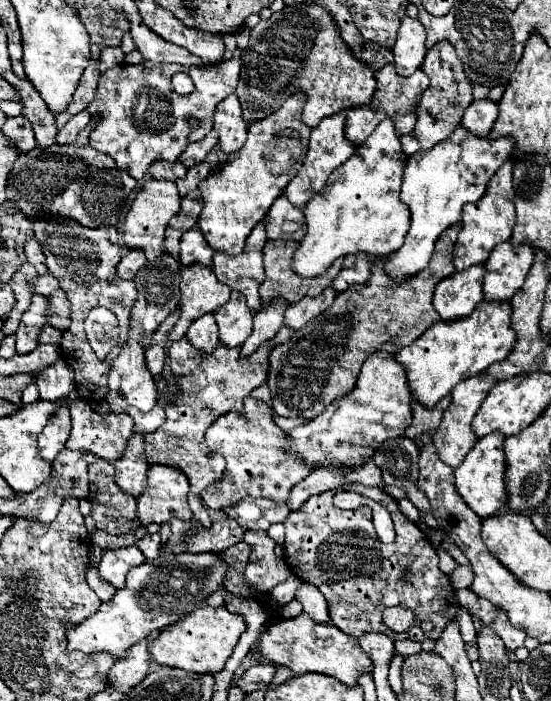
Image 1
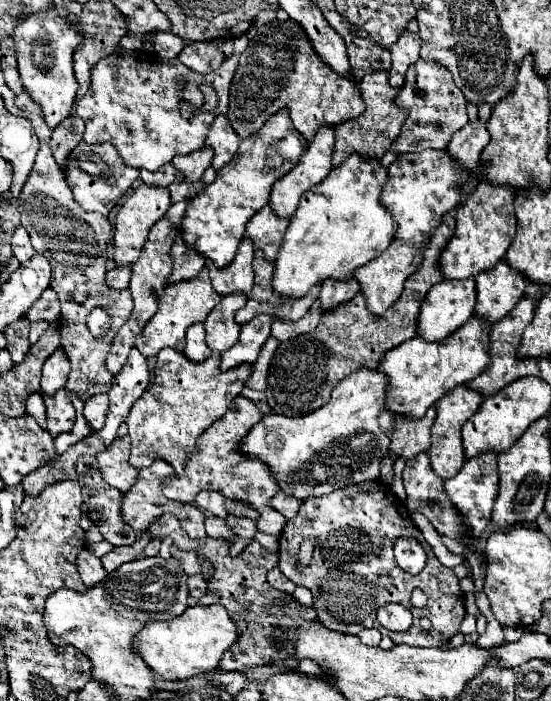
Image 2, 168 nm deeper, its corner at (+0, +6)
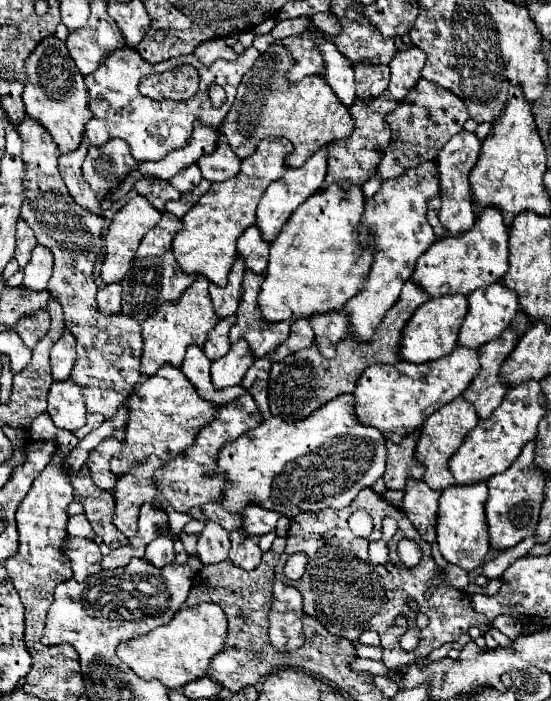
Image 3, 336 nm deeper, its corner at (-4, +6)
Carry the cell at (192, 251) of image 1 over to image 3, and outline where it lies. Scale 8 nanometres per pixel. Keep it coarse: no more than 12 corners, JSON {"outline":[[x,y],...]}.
{"outline":[[171,251],[133,259],[119,313],[143,323],[195,281]]}

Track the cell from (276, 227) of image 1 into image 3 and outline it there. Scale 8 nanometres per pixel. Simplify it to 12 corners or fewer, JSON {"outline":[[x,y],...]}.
{"outline":[[249,227],[237,241],[245,269],[261,275],[267,269],[269,243]]}

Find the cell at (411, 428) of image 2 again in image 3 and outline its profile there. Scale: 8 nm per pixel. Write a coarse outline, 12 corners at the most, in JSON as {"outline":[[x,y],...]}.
{"outline":[[419,431],[403,443],[387,443],[387,489],[405,489],[407,479],[421,479],[415,459]]}

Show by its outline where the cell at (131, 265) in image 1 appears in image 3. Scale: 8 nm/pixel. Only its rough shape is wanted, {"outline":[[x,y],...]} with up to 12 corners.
{"outline":[[121,285],[99,289],[97,307],[105,315],[121,309]]}

